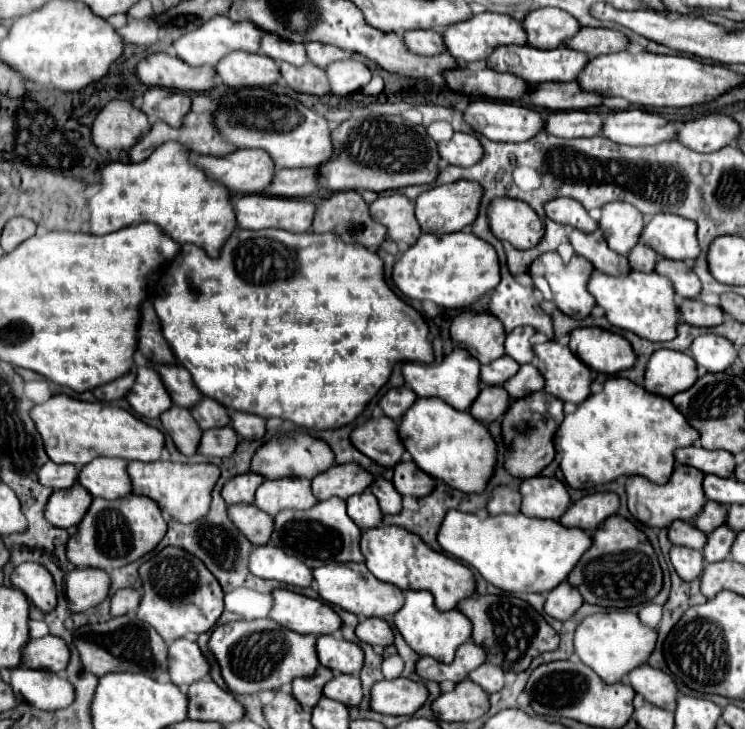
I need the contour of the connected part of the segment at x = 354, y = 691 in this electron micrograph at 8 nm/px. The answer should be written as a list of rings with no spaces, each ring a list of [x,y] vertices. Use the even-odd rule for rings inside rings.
[[[335,675],[329,683],[323,687],[323,695],[329,699],[335,699],[345,705],[359,705],[361,701],[361,681],[357,675]]]

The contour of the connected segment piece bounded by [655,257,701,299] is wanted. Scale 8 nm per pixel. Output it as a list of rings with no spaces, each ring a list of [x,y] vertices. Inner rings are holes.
[[[661,257],[655,265],[655,271],[671,279],[677,297],[691,297],[693,299],[701,291],[701,283],[699,283],[697,275],[693,273],[693,269],[685,261],[673,261],[673,259]]]

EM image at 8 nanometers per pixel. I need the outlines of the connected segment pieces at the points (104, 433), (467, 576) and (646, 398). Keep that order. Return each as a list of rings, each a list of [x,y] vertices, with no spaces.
[[[53,395],[49,401],[31,409],[33,423],[41,433],[45,451],[55,463],[71,463],[75,467],[87,465],[95,455],[121,457],[125,461],[157,461],[165,443],[159,429],[149,427],[121,407],[107,403],[85,403],[67,395]]]
[[[379,525],[373,529],[361,531],[361,553],[365,557],[367,569],[381,581],[391,583],[403,591],[407,589],[425,589],[435,597],[435,605],[441,611],[457,607],[457,603],[475,593],[473,573],[459,561],[451,559],[445,553],[429,549],[421,537],[401,529],[397,525]]]
[[[611,377],[603,383],[603,391],[589,395],[573,413],[567,413],[555,433],[555,451],[561,455],[561,471],[569,487],[587,489],[593,485],[609,483],[621,475],[643,475],[653,483],[665,483],[675,469],[673,451],[677,447],[689,447],[699,439],[685,417],[673,407],[671,399],[647,393],[641,385],[629,379]]]

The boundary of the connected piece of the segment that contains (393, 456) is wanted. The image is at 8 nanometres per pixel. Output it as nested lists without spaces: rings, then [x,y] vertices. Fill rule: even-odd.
[[[371,417],[371,419],[367,419],[363,425],[355,427],[355,429],[351,431],[351,443],[353,443],[363,455],[367,455],[369,459],[373,459],[375,463],[379,463],[379,465],[383,465],[383,467],[395,467],[395,465],[399,463],[403,451],[405,451],[403,443],[401,443],[401,439],[399,439],[399,435],[397,435],[397,423],[395,423],[393,419],[389,419],[389,417],[379,417],[379,419]]]

